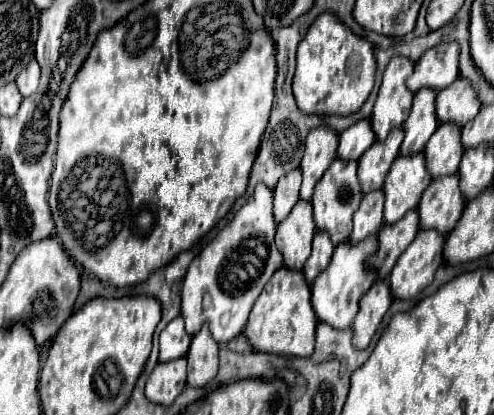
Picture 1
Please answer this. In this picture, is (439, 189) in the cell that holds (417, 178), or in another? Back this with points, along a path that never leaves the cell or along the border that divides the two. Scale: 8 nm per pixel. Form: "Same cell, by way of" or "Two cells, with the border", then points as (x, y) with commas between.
Two cells, with the border (416, 210), (419, 201), (423, 196), (423, 191), (425, 191), (425, 189), (429, 187), (432, 179)

